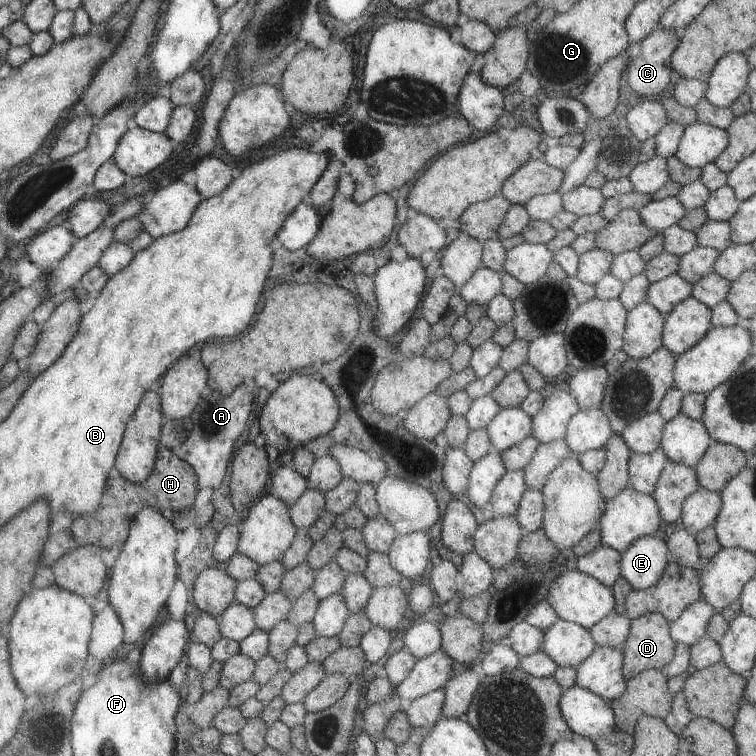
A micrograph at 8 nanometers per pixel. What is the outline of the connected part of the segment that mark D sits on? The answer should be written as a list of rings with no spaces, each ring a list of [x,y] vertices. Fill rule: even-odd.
[[[646,612],[644,615],[632,618],[627,640],[620,648],[623,656],[621,674],[628,679],[645,669],[660,670],[673,658],[675,645],[669,638],[669,622],[663,616]]]

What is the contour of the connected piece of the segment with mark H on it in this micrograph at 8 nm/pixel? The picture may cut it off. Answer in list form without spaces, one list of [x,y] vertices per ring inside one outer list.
[[[158,448],[153,472],[149,474],[147,480],[140,483],[132,483],[121,475],[117,477],[107,477],[101,504],[91,516],[76,516],[69,524],[69,534],[72,538],[73,546],[83,544],[91,545],[91,538],[95,538],[95,546],[100,548],[121,548],[125,542],[128,526],[132,517],[144,506],[151,506],[155,510],[171,510],[171,524],[176,531],[187,530],[187,528],[198,528],[203,530],[211,520],[213,507],[210,502],[201,508],[192,505],[194,494],[197,489],[196,476],[193,469],[166,448]]]

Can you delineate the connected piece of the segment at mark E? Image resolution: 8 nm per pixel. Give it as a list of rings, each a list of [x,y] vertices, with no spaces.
[[[653,535],[636,538],[620,554],[619,574],[632,590],[653,586],[663,576],[669,559],[665,542]]]

